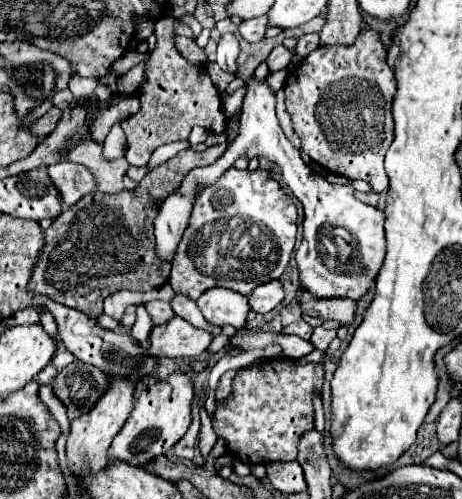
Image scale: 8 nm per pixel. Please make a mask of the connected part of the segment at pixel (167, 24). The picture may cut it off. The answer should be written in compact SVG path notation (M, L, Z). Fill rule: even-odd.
M163 16L155 22L155 48L145 66L145 80L137 90L141 110L123 120L121 128L127 134L127 162L131 166L145 166L149 156L161 144L185 140L193 126L201 126L209 132L225 132L227 118L221 110L221 96L211 82L211 76L203 66L197 66L181 56L175 42L175 18Z

